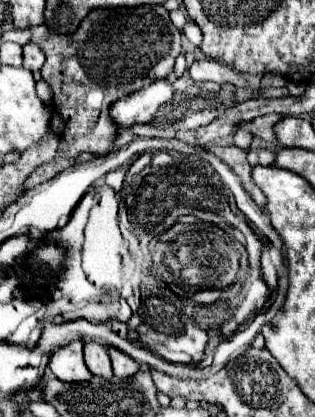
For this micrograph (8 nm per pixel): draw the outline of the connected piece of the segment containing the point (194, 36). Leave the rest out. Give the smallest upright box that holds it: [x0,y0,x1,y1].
[183,18,201,46]

